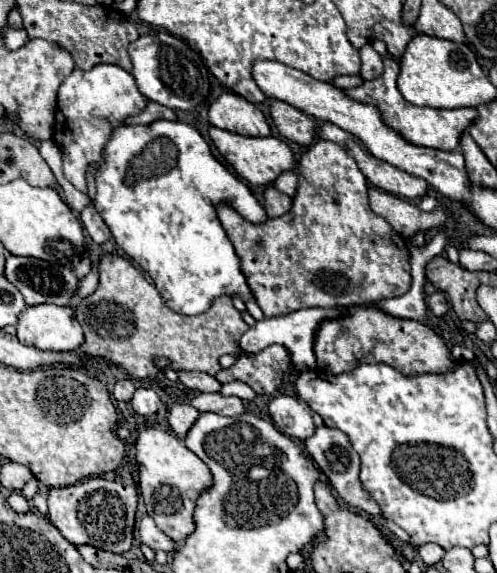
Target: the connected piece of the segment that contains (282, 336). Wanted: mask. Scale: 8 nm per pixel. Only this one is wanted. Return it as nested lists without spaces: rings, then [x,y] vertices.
[[[306,308],[306,310],[296,310],[294,314],[284,314],[278,318],[264,318],[260,322],[256,322],[254,326],[250,326],[242,338],[240,338],[240,348],[244,352],[260,352],[262,348],[270,346],[270,344],[280,344],[284,346],[290,356],[292,362],[298,370],[314,370],[316,368],[316,358],[314,358],[314,334],[316,328],[322,320],[326,318],[338,318],[342,316],[344,310],[342,308],[334,308],[334,310],[324,310],[324,308]]]

